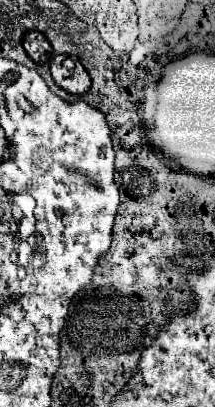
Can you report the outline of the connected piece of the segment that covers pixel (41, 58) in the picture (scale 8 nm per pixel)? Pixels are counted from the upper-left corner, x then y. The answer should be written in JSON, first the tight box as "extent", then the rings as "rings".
{"extent":[23,32,53,64],"rings":[[[27,32],[23,36],[23,48],[33,58],[33,62],[37,62],[37,64],[47,64],[53,58],[51,44],[39,32]]]}

